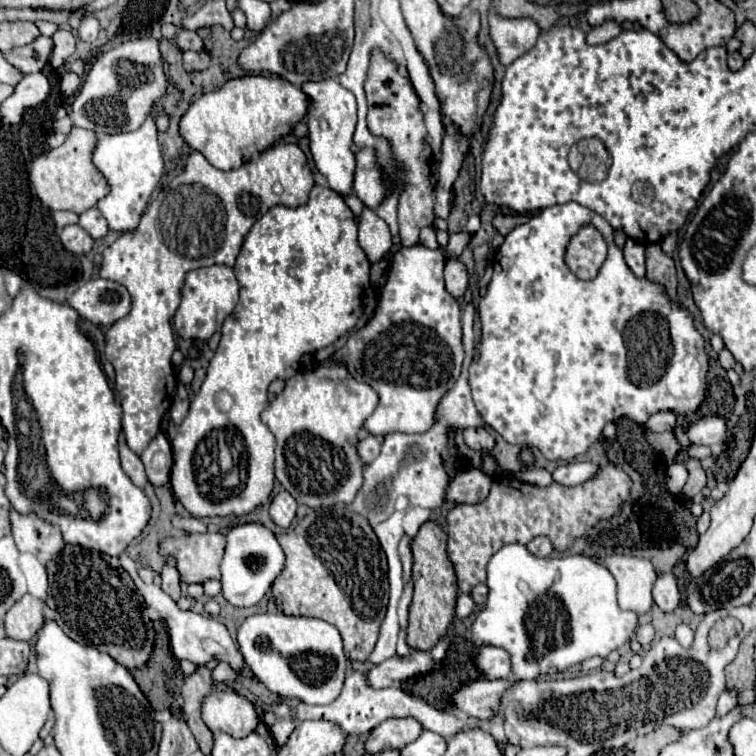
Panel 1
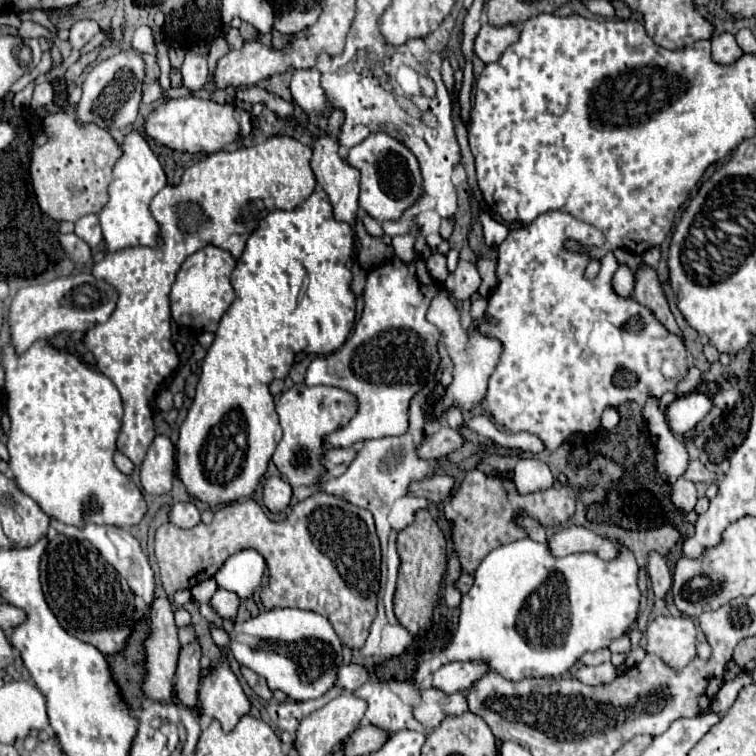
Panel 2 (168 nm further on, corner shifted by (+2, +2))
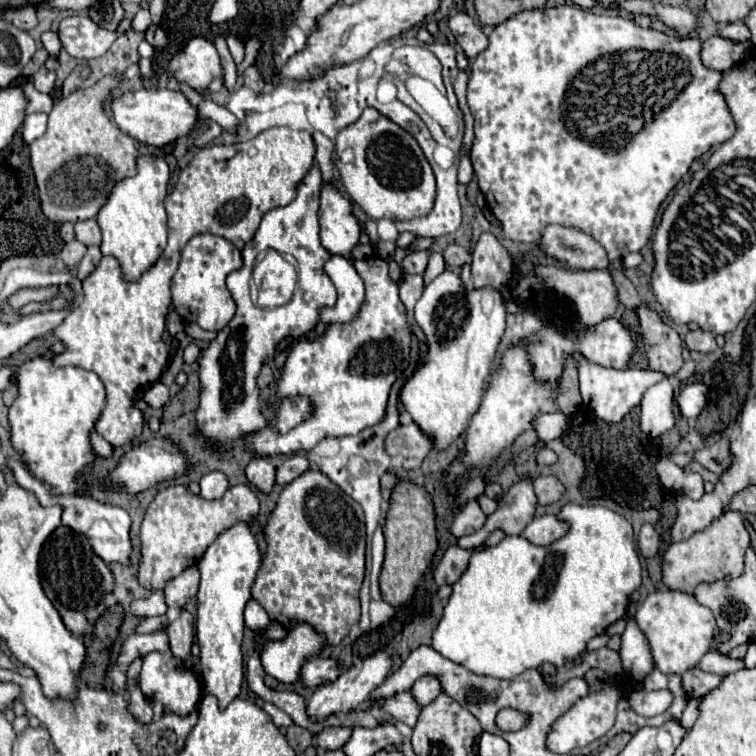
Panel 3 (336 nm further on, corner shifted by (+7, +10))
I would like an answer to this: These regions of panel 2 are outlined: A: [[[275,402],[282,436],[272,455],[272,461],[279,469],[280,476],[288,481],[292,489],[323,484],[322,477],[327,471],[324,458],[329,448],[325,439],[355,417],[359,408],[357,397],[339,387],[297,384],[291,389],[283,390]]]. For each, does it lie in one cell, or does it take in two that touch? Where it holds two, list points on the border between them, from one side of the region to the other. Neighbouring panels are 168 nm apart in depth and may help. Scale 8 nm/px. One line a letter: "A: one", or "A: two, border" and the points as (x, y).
A: one

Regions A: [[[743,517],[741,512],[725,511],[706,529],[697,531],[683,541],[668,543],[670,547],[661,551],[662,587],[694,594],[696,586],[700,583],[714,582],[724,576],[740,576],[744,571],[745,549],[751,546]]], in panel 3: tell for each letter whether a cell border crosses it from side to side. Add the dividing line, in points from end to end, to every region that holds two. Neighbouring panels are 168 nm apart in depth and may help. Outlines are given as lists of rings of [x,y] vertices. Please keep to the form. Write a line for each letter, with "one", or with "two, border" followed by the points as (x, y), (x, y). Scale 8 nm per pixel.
A: one

